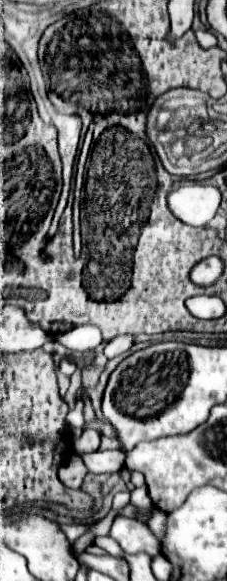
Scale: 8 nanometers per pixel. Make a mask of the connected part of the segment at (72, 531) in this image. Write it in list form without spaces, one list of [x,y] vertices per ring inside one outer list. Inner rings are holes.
[[[63,525],[63,531],[71,543],[75,543],[85,533],[89,533],[89,529],[91,529],[91,525]]]

